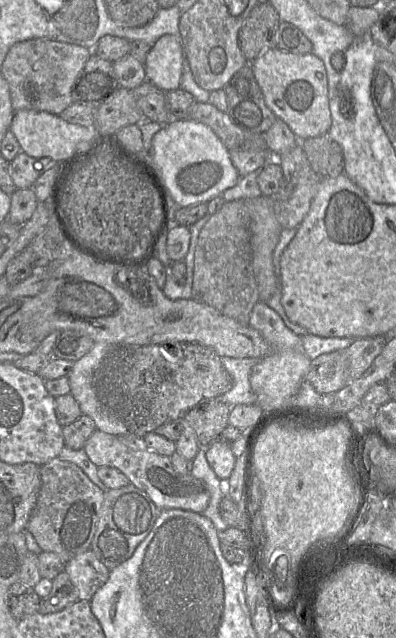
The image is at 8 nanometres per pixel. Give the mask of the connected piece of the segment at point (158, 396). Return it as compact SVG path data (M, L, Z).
M166 342L144 346L114 346L93 376L93 387L104 408L120 419L129 434L143 437L168 422L182 420L184 414L204 400L214 399L233 386L231 376L212 349L193 342Z

